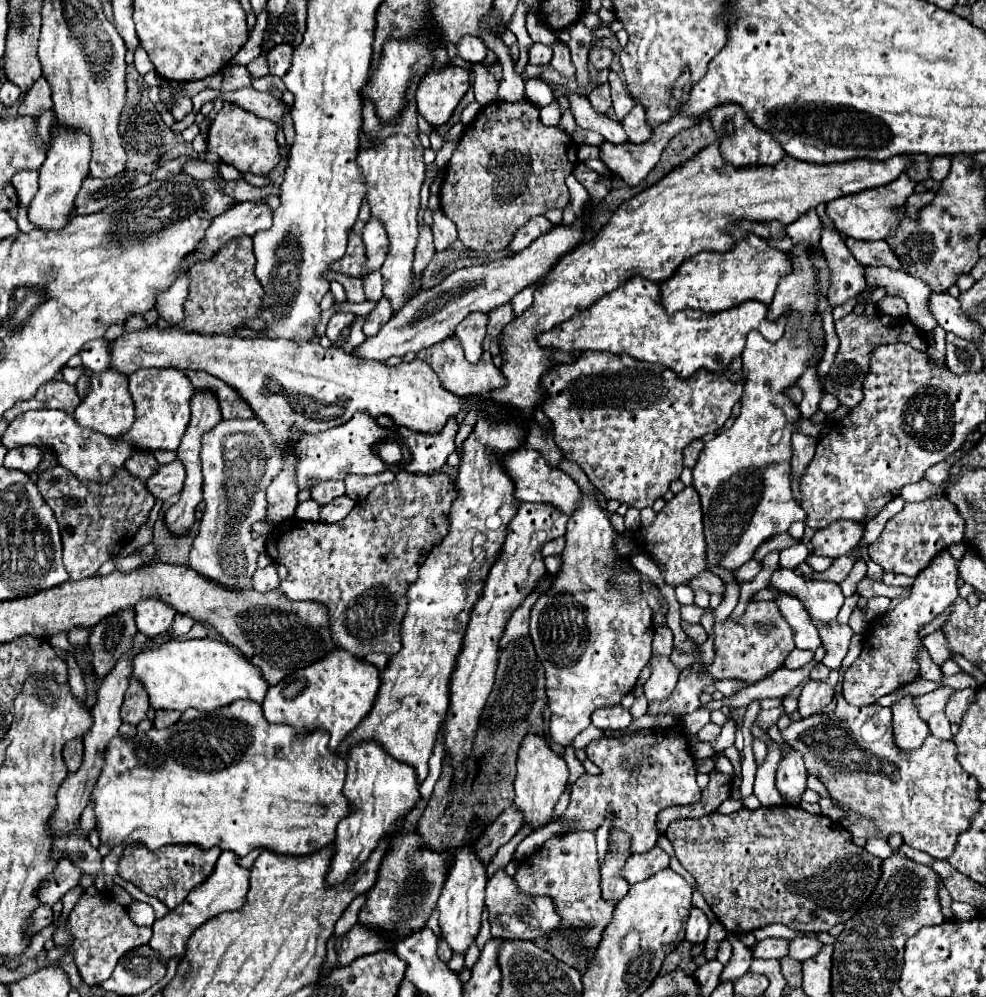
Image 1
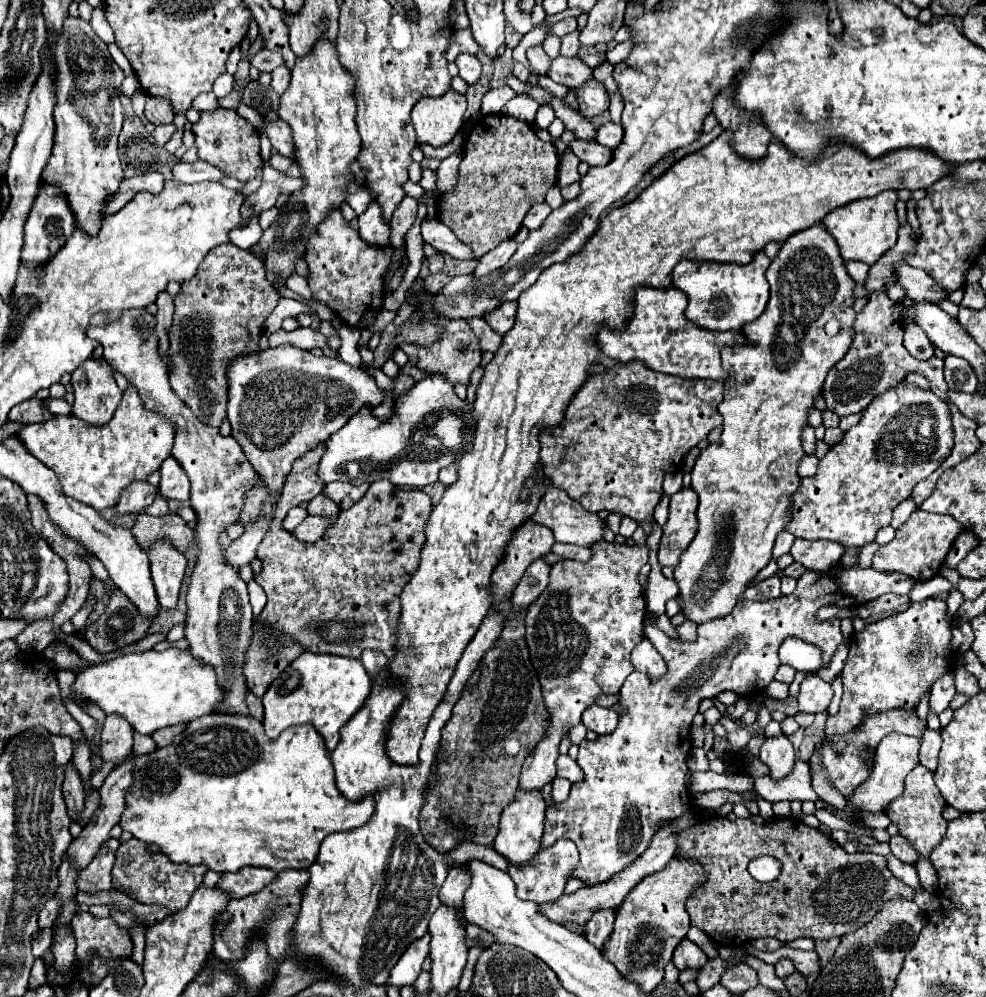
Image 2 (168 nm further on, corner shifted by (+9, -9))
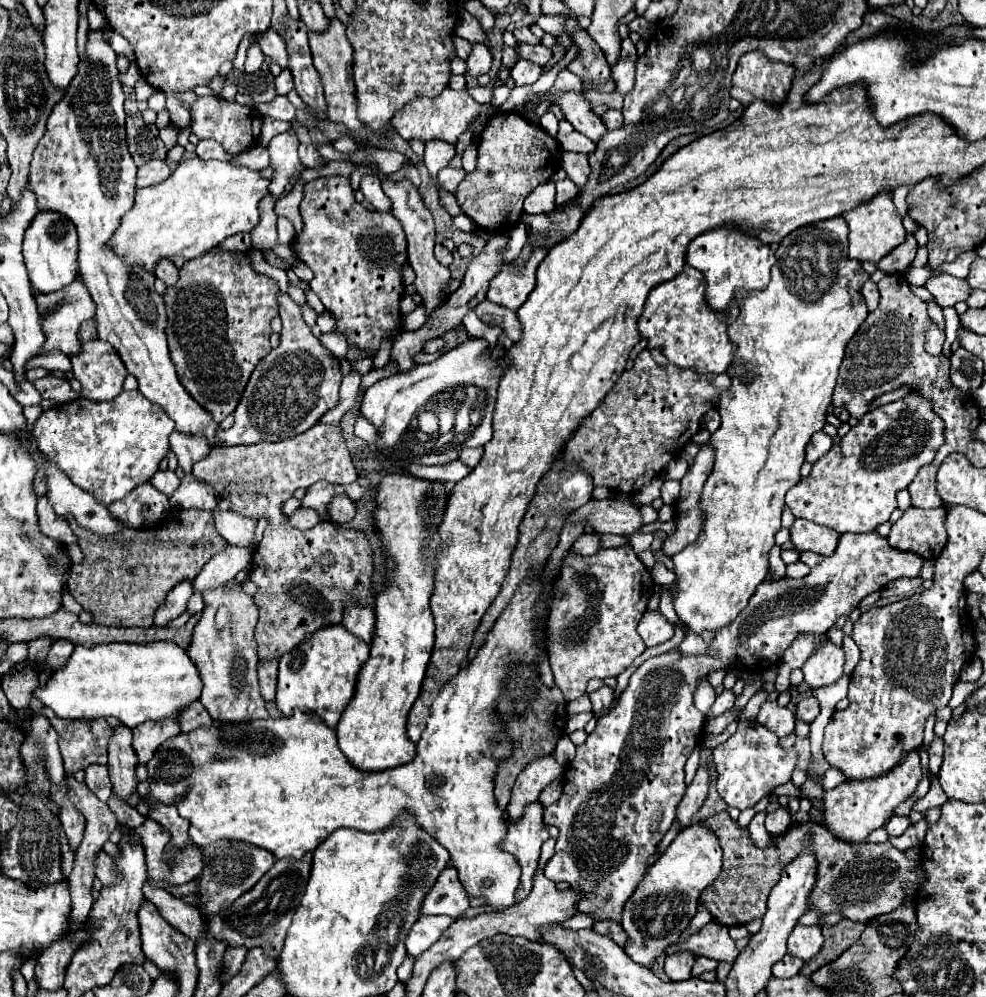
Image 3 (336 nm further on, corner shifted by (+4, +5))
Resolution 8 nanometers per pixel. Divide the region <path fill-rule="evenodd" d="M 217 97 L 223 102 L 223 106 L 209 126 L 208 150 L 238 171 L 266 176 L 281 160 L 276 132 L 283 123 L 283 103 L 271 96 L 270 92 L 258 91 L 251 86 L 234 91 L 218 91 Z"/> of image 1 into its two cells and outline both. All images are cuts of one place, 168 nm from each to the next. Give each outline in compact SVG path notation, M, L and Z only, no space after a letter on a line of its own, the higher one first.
M242 87L234 91L218 91L218 99L222 102L236 102L248 111L276 122L280 127L283 123L284 108L281 101L254 87Z
M223 102L222 109L214 117L207 133L207 148L218 155L223 163L232 165L238 171L250 172L256 176L266 176L281 160L276 142L276 132L280 127L275 121L259 117L236 104L236 102Z

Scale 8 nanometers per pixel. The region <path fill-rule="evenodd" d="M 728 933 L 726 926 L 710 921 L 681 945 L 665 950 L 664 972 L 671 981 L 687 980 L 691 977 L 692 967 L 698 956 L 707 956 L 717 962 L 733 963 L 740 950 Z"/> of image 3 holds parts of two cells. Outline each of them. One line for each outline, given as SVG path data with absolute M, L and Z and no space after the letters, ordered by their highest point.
M710 921L681 945L671 946L665 950L665 957L682 950L689 950L698 956L716 959L717 962L734 962L740 950L736 942L730 938L729 929L718 922Z
M689 950L675 952L665 957L664 972L671 981L687 980L691 977L696 955Z

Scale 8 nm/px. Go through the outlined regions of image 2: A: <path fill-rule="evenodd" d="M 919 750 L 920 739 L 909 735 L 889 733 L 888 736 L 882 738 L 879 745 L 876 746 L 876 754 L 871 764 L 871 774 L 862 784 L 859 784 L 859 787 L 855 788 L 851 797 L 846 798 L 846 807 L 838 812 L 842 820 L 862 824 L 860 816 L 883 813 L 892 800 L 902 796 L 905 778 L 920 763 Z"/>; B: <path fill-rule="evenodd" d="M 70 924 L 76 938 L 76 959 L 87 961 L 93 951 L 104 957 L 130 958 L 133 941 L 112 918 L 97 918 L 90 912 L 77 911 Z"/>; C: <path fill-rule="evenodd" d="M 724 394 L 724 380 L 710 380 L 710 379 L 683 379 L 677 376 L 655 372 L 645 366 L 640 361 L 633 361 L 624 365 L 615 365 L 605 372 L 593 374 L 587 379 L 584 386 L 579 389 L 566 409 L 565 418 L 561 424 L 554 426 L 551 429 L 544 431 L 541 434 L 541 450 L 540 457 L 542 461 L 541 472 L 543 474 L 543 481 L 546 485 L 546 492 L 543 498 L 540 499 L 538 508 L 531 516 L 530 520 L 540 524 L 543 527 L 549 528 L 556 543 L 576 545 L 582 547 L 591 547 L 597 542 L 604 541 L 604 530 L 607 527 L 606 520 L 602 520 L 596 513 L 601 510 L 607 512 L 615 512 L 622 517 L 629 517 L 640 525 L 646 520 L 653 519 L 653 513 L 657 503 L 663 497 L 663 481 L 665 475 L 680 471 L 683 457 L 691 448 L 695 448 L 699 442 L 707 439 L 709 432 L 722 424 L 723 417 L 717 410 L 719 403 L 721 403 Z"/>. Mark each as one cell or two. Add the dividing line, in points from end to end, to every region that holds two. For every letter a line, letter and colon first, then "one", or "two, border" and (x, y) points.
A: one
B: one
C: two, border (543, 477), (545, 476), (556, 487), (562, 489), (587, 510), (595, 513)

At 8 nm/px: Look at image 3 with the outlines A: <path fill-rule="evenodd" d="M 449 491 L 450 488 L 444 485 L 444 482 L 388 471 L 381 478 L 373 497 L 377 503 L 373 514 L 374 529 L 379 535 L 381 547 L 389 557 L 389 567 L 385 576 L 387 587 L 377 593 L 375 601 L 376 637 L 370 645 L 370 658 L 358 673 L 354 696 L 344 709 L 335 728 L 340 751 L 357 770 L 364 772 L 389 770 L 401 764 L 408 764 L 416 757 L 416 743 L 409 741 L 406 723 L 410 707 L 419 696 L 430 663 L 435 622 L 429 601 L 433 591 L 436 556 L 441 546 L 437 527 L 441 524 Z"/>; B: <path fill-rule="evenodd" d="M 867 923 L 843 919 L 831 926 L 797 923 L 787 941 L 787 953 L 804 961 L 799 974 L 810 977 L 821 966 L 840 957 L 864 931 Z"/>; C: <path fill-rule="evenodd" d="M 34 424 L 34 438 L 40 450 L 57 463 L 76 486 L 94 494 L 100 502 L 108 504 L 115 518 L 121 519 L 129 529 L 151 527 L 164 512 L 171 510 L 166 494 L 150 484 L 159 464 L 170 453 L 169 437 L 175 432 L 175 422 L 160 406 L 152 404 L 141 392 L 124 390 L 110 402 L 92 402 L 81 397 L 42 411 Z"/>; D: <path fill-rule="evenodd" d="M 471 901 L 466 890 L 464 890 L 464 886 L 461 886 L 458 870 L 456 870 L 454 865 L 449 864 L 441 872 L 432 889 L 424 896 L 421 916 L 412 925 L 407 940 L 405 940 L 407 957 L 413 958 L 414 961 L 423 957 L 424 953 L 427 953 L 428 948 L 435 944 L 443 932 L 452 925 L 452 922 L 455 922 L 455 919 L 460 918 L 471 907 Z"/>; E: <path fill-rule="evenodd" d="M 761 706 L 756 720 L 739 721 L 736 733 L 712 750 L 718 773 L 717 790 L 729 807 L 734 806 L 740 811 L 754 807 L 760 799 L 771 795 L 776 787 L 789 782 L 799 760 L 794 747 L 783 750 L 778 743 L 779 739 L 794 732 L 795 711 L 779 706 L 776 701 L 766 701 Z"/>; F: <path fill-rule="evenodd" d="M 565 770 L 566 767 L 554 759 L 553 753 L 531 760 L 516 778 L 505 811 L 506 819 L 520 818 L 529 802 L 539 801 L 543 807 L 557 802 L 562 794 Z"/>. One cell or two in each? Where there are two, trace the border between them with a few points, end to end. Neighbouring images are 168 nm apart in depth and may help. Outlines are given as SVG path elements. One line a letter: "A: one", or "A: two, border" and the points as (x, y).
A: one
B: two, border (821, 927), (819, 929), (823, 936), (823, 943), (817, 953), (804, 961)
C: two, border (148, 482), (136, 485), (122, 497), (108, 504)
D: two, border (421, 915), (444, 914), (454, 919)
E: two, border (755, 720), (767, 727), (779, 738)
F: two, border (561, 778), (553, 779), (539, 793), (539, 800)

